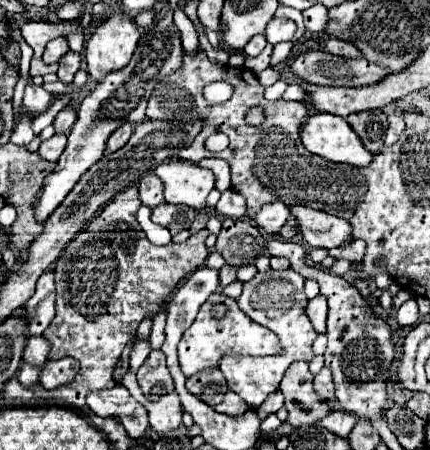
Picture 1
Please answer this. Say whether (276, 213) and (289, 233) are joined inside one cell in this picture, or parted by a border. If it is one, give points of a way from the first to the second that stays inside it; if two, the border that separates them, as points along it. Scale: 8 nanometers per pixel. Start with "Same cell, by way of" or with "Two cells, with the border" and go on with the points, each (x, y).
Two cells, with the border (278, 237), (278, 234), (281, 232), (281, 229), (283, 228), (283, 225), (291, 216)

